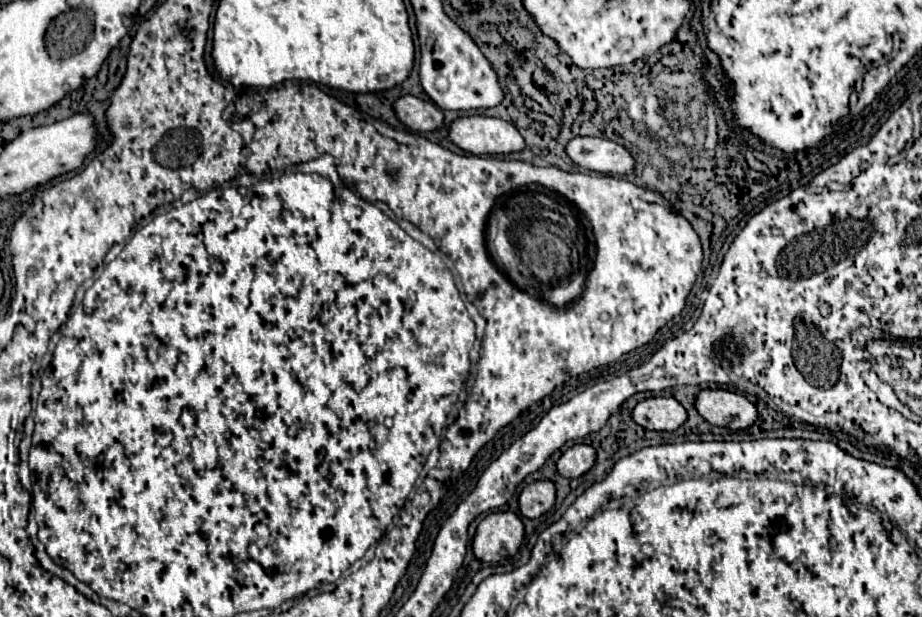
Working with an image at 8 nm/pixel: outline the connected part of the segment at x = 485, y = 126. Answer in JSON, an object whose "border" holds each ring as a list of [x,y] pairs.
{"border":[[[460,116],[448,128],[448,138],[462,150],[482,154],[510,154],[524,148],[520,132],[502,118]]]}

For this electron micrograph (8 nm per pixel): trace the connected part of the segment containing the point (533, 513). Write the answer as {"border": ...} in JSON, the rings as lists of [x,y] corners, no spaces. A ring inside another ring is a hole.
{"border":[[[536,480],[522,490],[518,498],[520,512],[526,518],[538,518],[552,508],[554,498],[556,498],[554,484],[550,480]]]}

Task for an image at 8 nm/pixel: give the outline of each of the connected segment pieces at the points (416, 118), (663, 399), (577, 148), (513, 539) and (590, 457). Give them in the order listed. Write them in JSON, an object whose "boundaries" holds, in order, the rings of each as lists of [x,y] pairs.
{"boundaries":[[[[406,94],[394,102],[394,112],[396,112],[398,120],[414,132],[436,130],[444,120],[442,110],[438,110],[436,104],[420,100],[410,94]]],[[[652,396],[636,404],[632,420],[646,430],[672,432],[688,418],[686,410],[672,396]]],[[[576,136],[566,144],[566,154],[582,168],[600,174],[626,174],[634,168],[634,158],[630,152],[606,138]]],[[[492,512],[476,528],[472,552],[482,562],[514,556],[524,538],[524,524],[514,512]]],[[[574,444],[558,458],[556,466],[564,478],[578,478],[592,468],[594,460],[596,460],[596,450],[592,446]]]]}

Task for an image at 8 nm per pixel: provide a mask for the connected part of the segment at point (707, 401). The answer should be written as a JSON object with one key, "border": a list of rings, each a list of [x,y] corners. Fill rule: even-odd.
{"border":[[[722,388],[700,390],[696,396],[696,410],[706,422],[714,426],[726,426],[732,430],[752,426],[758,416],[756,406],[752,402],[748,402],[736,392]]]}

